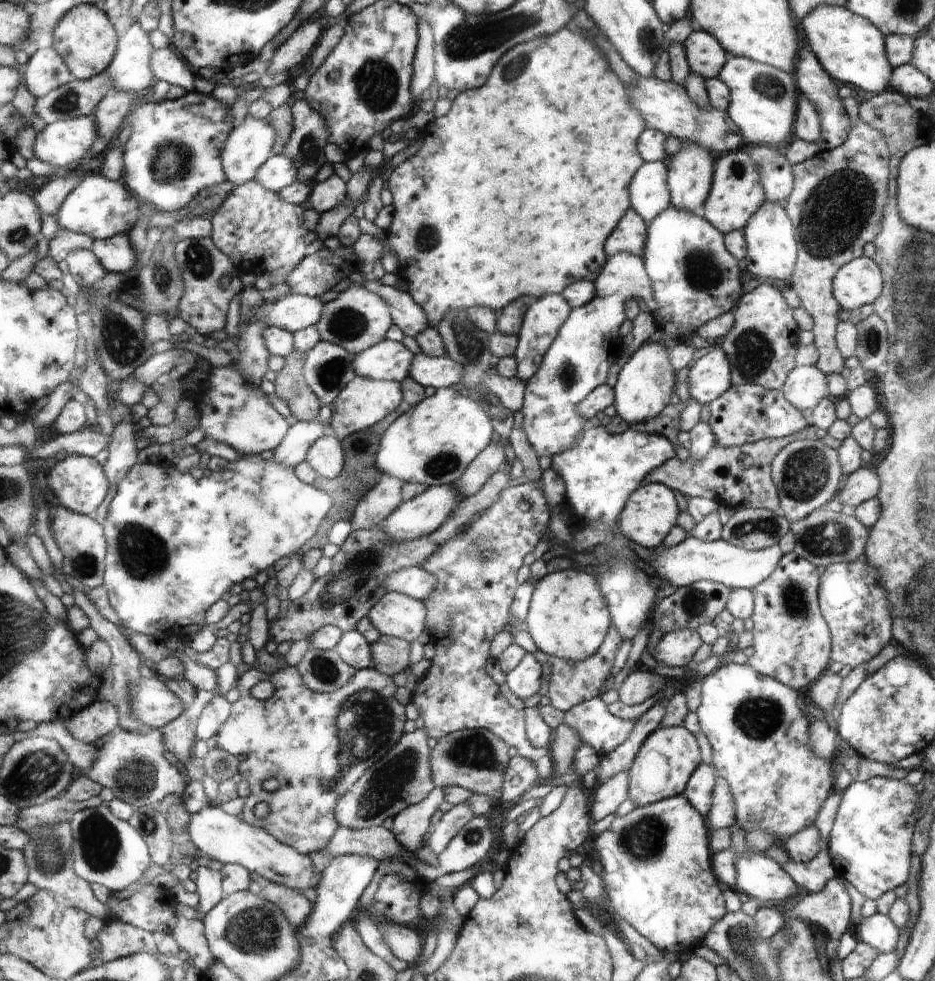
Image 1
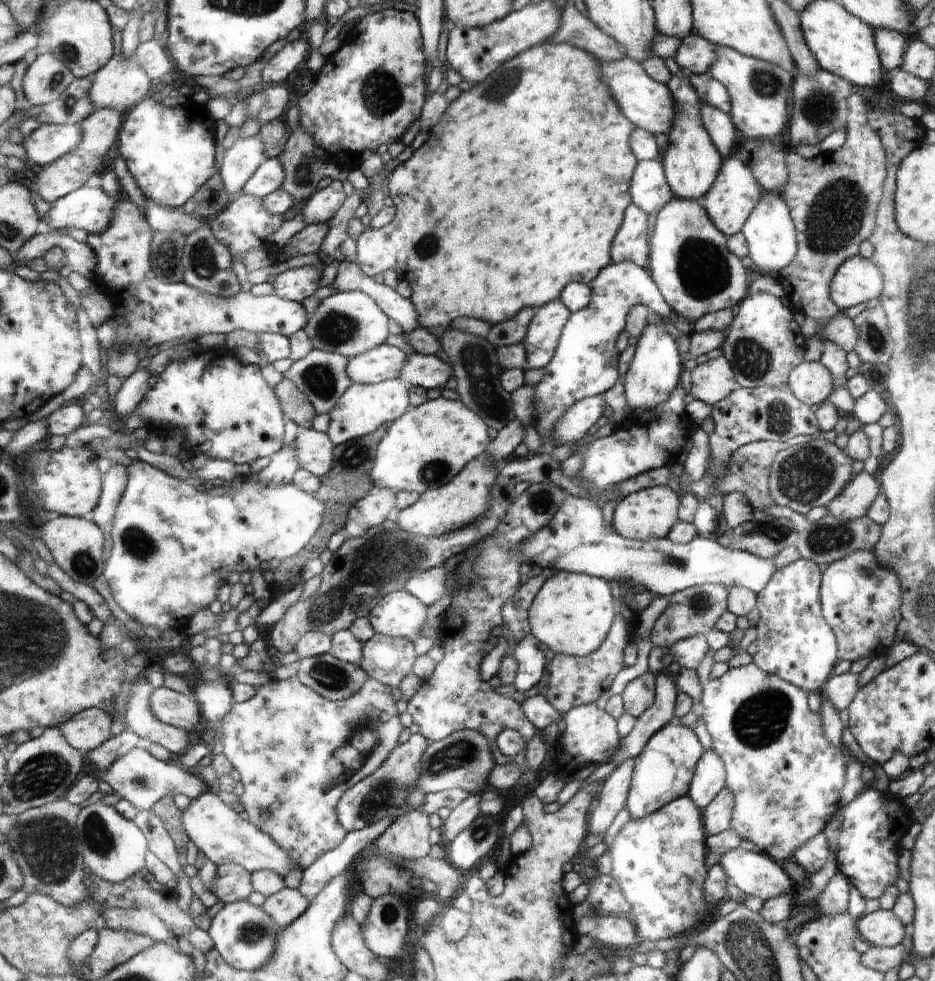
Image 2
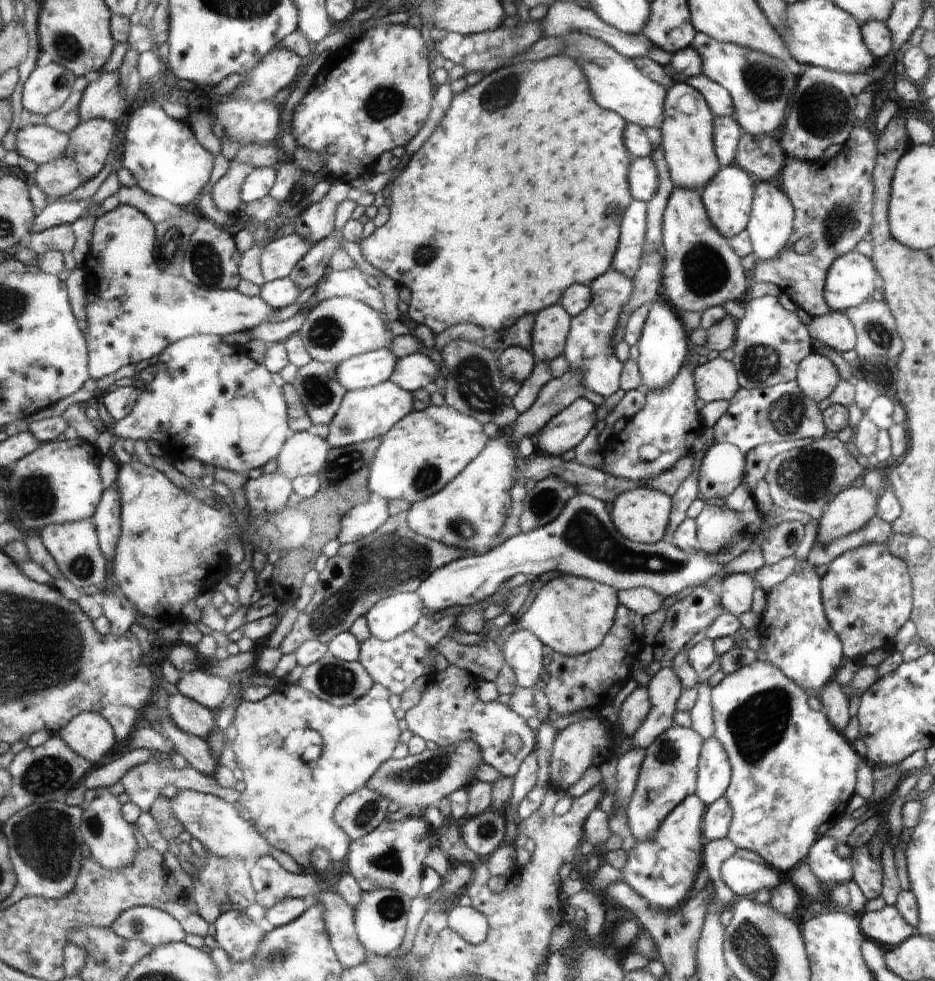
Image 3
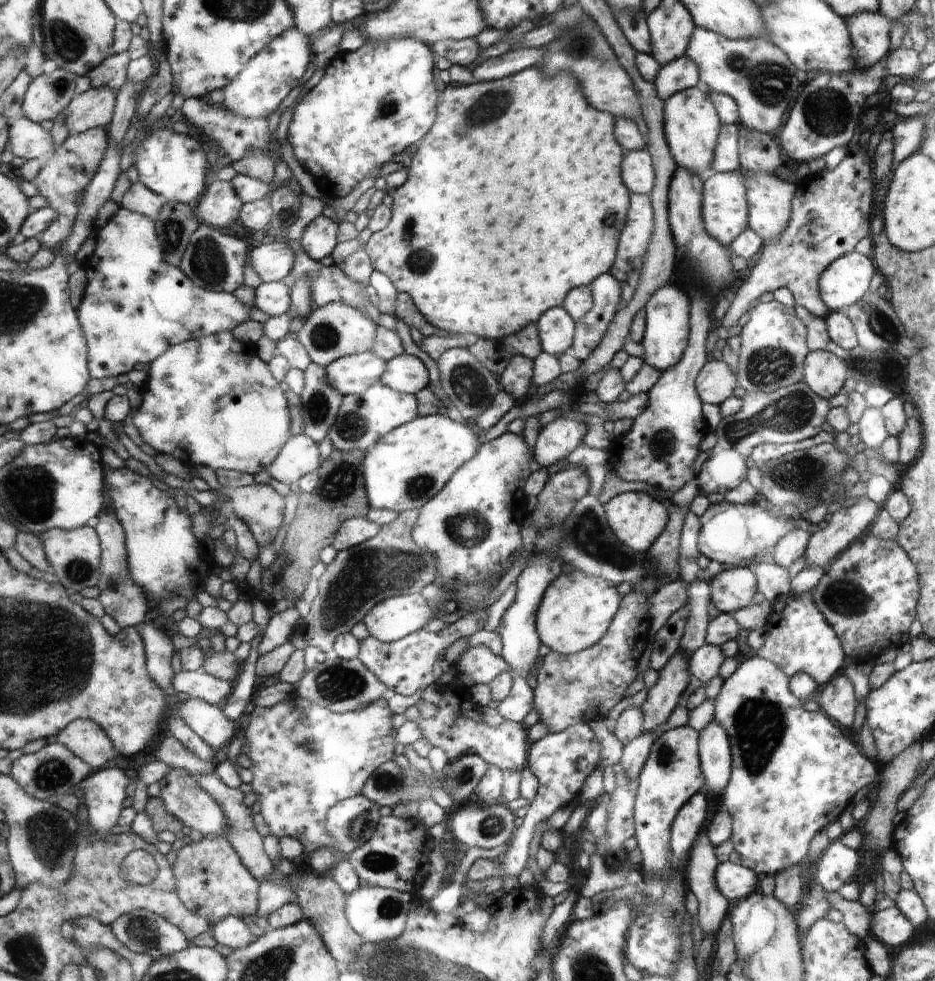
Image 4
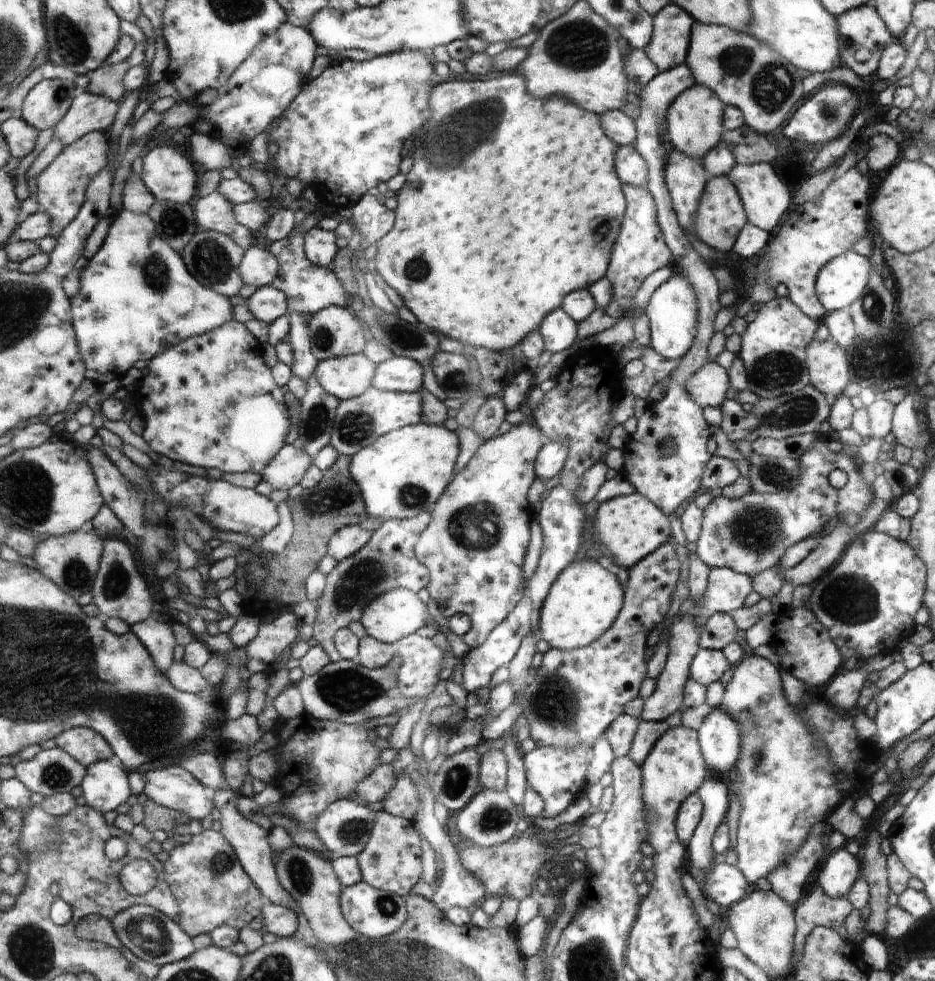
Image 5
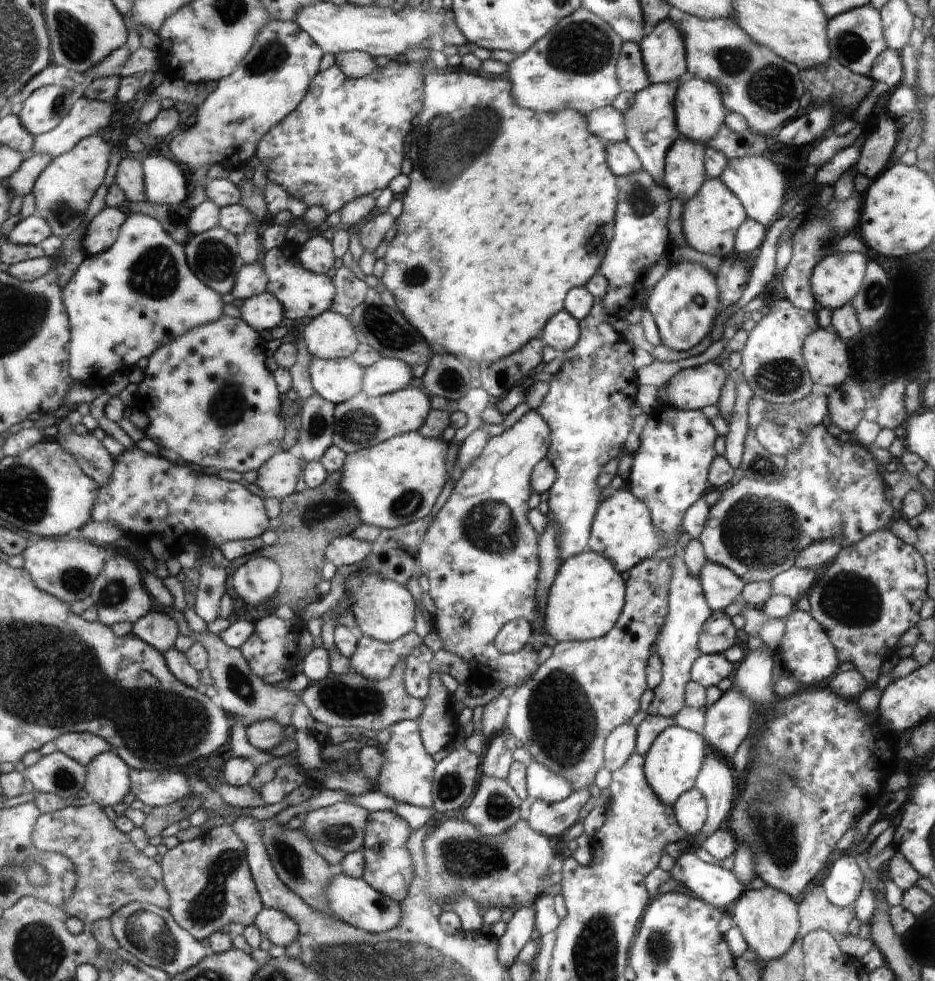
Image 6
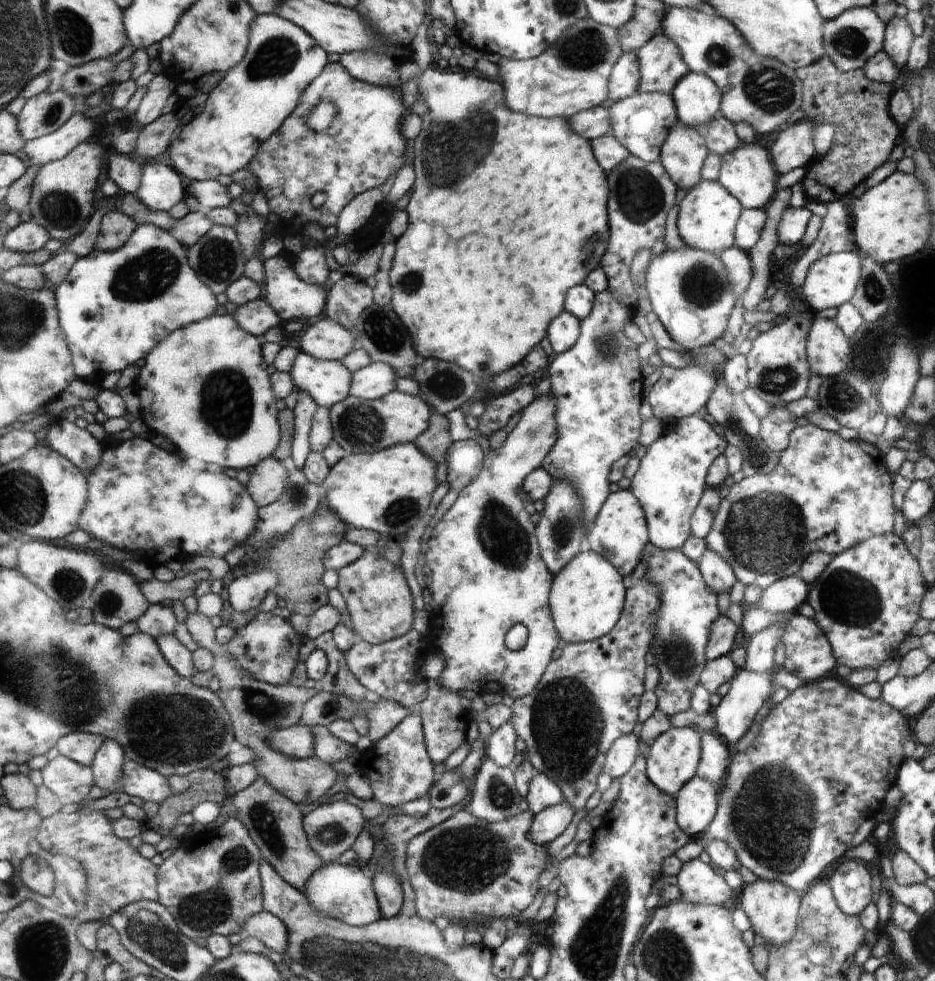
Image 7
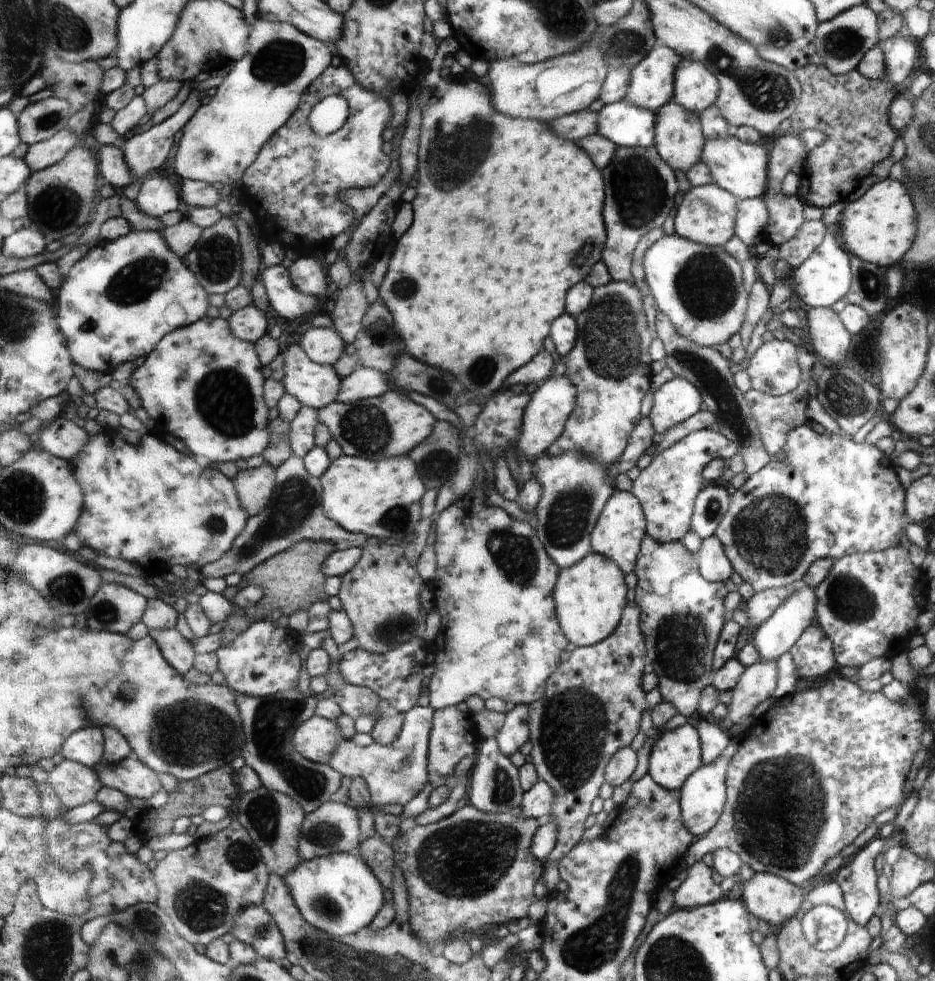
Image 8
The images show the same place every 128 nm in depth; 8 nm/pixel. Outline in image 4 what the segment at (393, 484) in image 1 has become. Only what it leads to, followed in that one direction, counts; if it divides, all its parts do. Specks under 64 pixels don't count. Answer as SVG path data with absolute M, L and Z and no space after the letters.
M352 517L338 529L336 540L334 541L334 550L353 549L364 541L368 541L373 536L381 532L381 526L373 519Z

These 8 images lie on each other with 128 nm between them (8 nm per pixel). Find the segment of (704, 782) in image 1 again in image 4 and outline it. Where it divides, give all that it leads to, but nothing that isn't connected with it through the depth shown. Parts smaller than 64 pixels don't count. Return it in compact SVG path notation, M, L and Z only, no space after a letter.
M716 720L700 732L700 738L701 770L705 777L702 792L719 801L733 778L733 742Z

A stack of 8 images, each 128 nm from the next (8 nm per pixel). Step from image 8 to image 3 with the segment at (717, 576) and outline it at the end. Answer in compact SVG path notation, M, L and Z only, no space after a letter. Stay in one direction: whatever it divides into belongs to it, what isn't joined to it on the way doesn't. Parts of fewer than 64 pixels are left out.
M732 573L719 586L720 606L738 617L751 610L752 594L757 587L752 574Z

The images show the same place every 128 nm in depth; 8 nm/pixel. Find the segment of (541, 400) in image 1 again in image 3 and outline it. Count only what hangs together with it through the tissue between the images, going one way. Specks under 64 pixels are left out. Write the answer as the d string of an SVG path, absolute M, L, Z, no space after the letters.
M610 268L608 273L593 281L592 289L592 304L584 313L572 318L563 356L570 364L569 370L578 370L584 376L583 387L599 392L600 396L606 399L618 391L620 370L624 370L624 363L614 356L614 334L621 328L621 317L636 292L636 283L621 271Z

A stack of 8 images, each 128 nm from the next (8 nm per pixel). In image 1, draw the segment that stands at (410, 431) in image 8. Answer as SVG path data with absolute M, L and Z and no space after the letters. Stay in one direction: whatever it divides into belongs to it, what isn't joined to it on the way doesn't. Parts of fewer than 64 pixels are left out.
M356 375L342 388L333 402L329 432L339 441L344 440L352 432L360 432L377 425L377 422L383 421L394 410L400 409L403 402L404 392L400 381L379 381Z

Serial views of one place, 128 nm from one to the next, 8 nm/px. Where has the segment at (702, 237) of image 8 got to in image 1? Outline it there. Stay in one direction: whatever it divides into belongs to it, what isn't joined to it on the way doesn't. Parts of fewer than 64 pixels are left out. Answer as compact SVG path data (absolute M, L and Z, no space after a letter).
M741 147L717 159L712 192L709 193L705 204L694 212L713 223L725 235L744 229L752 220L753 214L761 208L766 200L760 171L757 169L753 157L742 152Z

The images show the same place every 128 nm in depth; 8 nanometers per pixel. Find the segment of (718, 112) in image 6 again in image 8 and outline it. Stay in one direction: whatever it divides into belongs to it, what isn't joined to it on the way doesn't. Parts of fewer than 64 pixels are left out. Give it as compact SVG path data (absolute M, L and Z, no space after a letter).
M682 58L677 69L676 93L672 101L700 117L717 103L719 96L720 84L708 68L693 59L688 61Z

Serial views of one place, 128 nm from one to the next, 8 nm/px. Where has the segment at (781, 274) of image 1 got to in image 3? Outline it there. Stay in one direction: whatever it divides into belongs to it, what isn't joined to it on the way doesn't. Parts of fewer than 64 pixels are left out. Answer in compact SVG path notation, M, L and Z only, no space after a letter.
M756 181L756 196L753 197L752 215L746 232L752 240L753 253L758 261L777 257L784 252L792 236L794 218L795 210L787 194L772 186L770 181Z

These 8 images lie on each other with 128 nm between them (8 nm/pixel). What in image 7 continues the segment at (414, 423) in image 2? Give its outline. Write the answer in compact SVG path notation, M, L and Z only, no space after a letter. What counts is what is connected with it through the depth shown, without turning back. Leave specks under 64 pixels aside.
M416 442L390 446L371 454L349 453L330 468L322 490L328 505L349 528L371 529L381 536L398 537L420 520L436 488L436 470Z

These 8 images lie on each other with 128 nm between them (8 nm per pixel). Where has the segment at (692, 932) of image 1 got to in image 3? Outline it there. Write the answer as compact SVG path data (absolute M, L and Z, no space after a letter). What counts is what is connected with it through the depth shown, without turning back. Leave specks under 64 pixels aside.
M695 794L686 797L662 822L656 840L652 842L636 841L631 850L626 851L626 864L621 868L622 880L630 888L646 898L654 908L674 910L684 905L696 882L696 876L702 866L702 830L705 816L704 802Z

